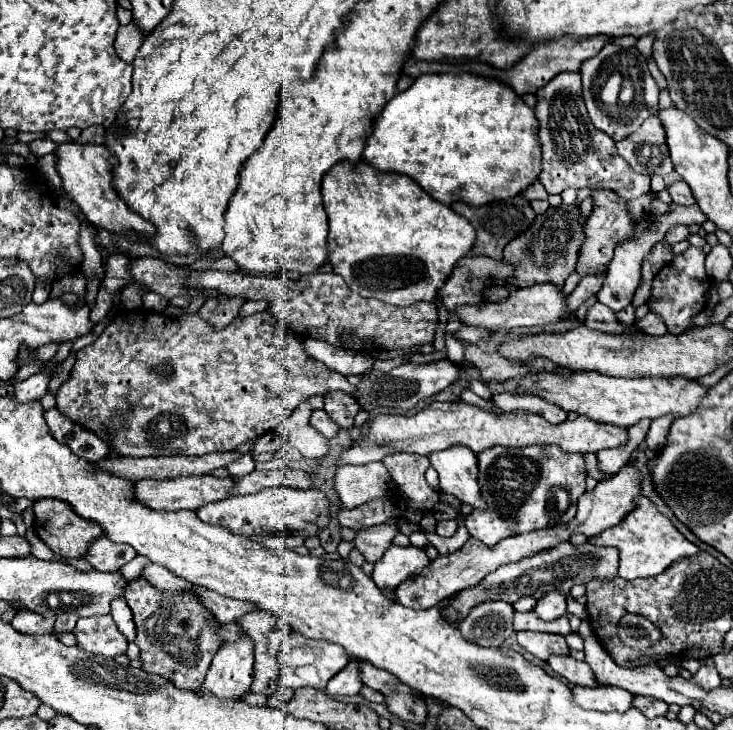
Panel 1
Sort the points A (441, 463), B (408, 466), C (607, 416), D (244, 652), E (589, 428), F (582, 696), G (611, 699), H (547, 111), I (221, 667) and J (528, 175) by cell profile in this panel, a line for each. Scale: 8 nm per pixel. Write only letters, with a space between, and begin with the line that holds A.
A
B
C
D I
E
F G
H
J

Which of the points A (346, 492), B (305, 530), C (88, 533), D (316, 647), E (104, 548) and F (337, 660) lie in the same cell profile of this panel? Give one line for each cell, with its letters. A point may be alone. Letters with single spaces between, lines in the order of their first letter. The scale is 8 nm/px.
A
B
C
D F
E

